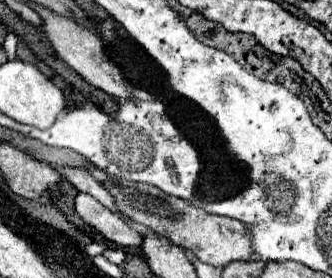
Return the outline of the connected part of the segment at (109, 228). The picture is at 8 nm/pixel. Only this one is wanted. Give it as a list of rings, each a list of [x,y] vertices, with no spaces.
[[[79,193],[75,197],[75,211],[87,225],[97,229],[111,243],[117,243],[123,247],[139,247],[141,245],[141,235],[135,229],[131,229],[125,219],[121,219],[119,215],[115,215],[113,211],[103,207],[91,195]]]

